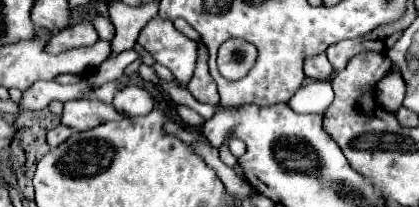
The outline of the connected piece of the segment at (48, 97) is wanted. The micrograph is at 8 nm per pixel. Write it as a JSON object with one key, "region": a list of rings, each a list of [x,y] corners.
{"region":[[[82,78],[76,84],[68,84],[68,86],[62,86],[54,80],[52,82],[34,82],[24,92],[20,106],[24,110],[40,110],[40,108],[46,108],[52,100],[68,102],[68,100],[82,98],[82,94],[92,94],[92,84],[86,78]]]}

